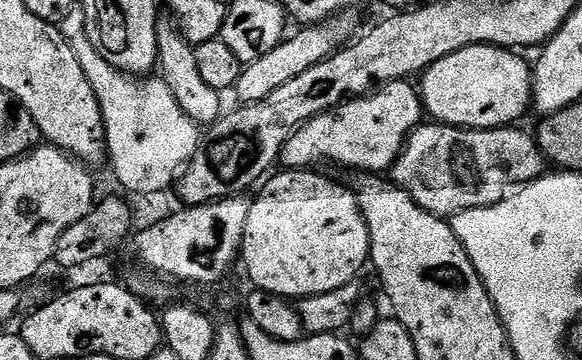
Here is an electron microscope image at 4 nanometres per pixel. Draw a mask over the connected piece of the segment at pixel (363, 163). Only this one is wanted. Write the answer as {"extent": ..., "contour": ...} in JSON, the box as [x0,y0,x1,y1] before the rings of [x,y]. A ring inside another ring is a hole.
{"extent":[280,80,423,174],"contour":[[[392,80],[390,84],[380,85],[366,95],[338,104],[330,112],[319,114],[314,120],[302,124],[299,131],[285,143],[280,163],[289,170],[309,170],[314,166],[321,166],[317,164],[323,163],[324,160],[330,160],[331,163],[342,164],[345,168],[358,168],[358,173],[361,174],[388,173],[399,158],[399,154],[405,149],[409,135],[423,120],[420,91],[414,85],[412,88],[411,85],[412,83],[403,80]]]}

